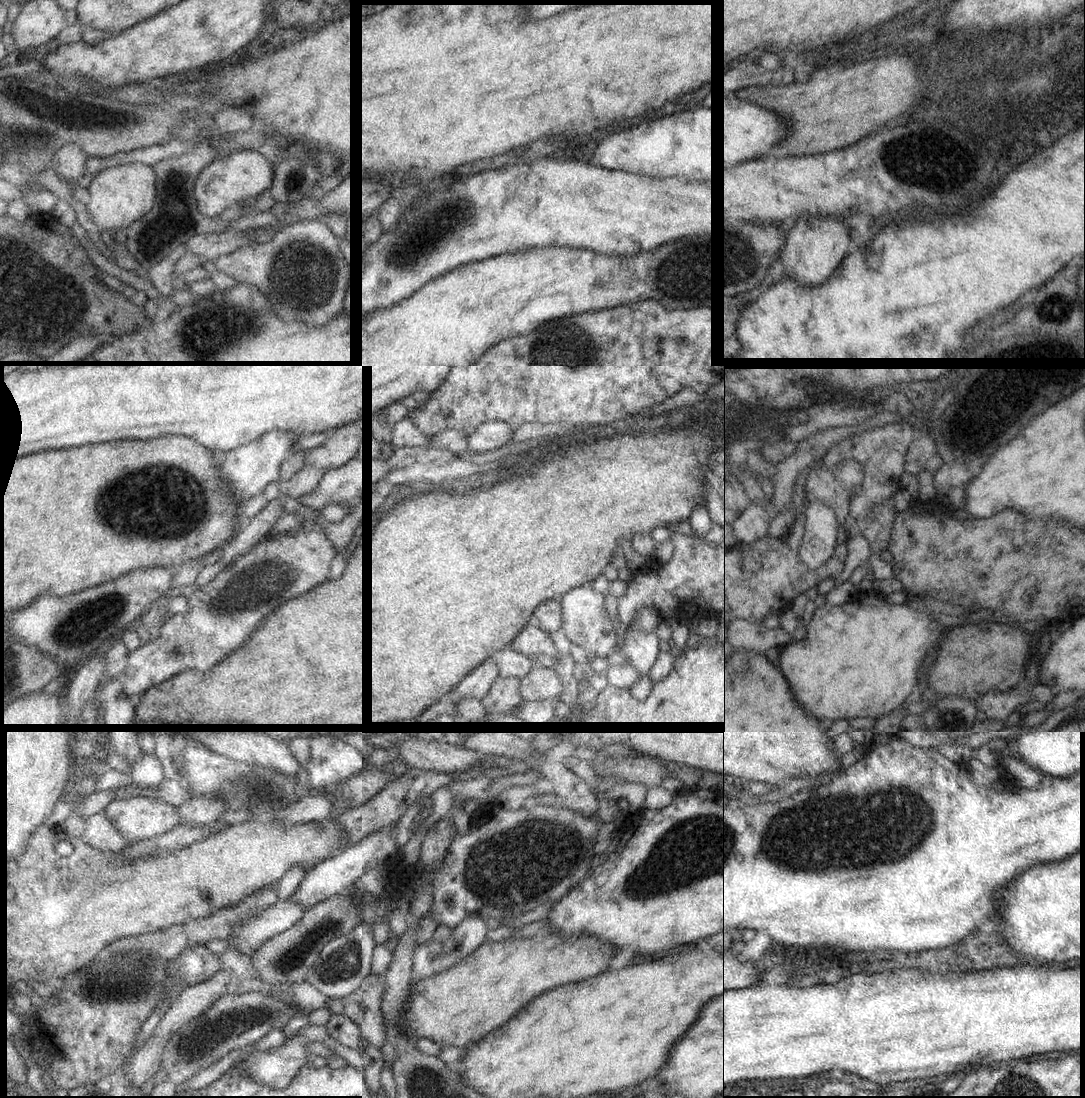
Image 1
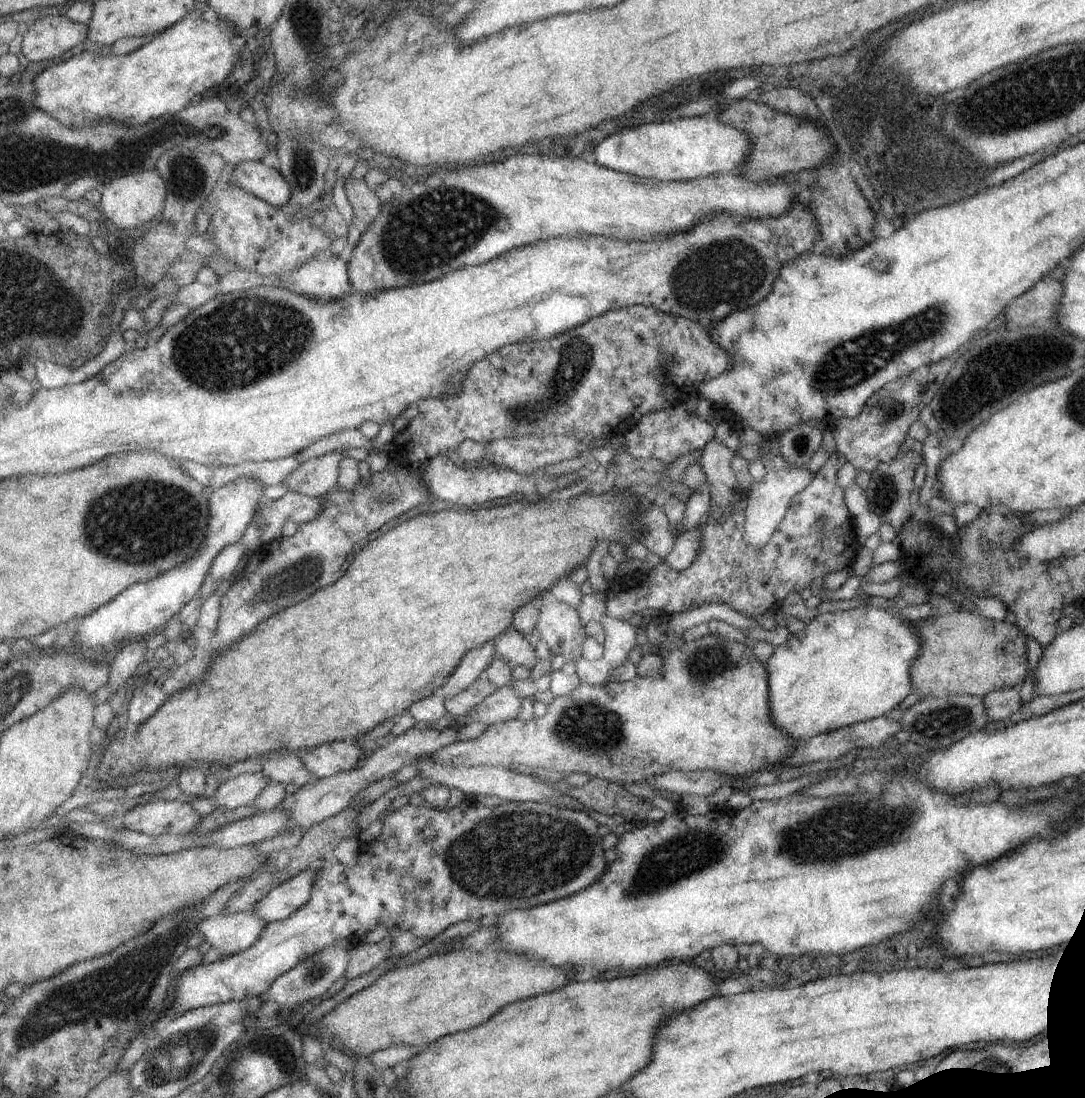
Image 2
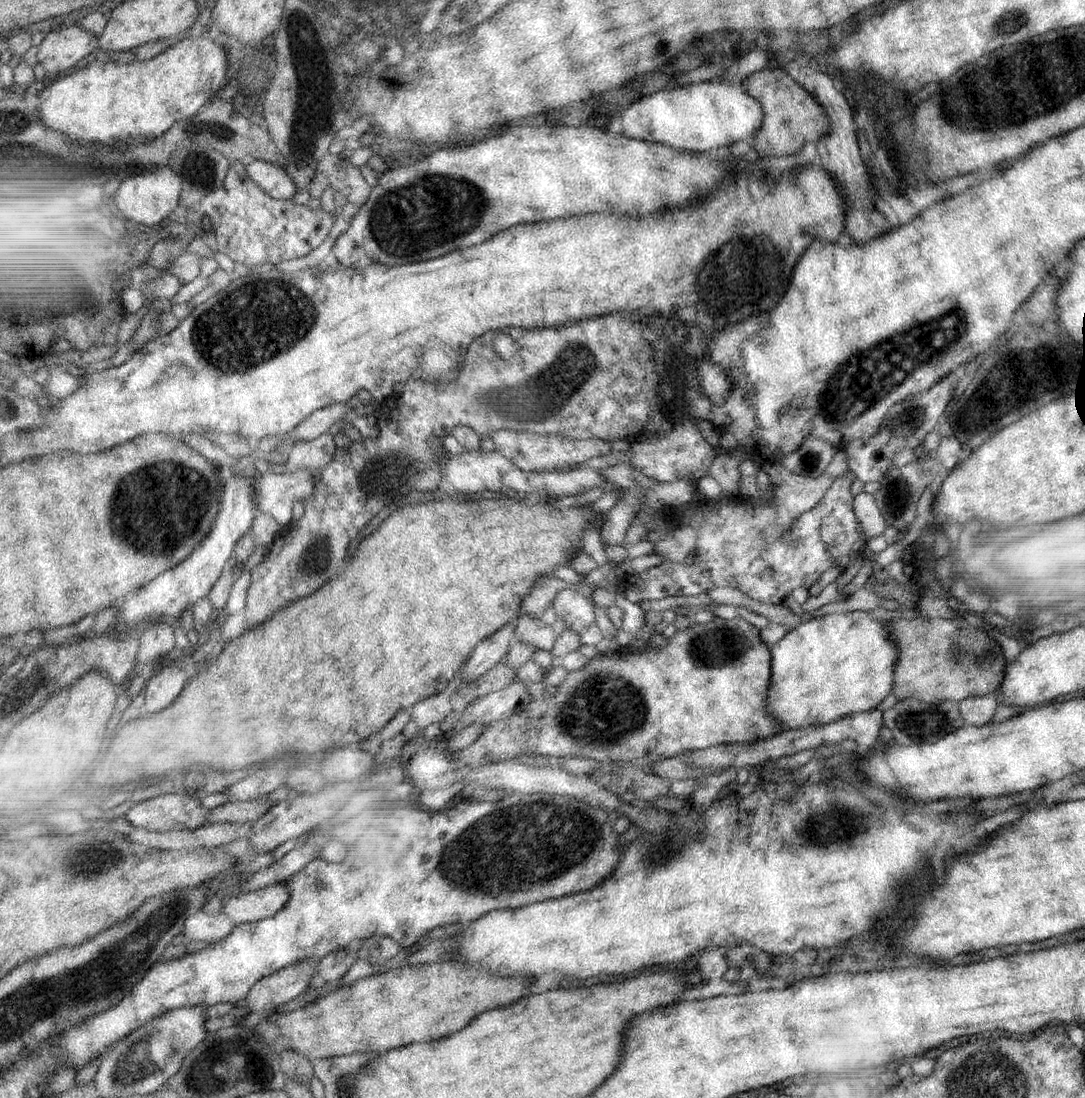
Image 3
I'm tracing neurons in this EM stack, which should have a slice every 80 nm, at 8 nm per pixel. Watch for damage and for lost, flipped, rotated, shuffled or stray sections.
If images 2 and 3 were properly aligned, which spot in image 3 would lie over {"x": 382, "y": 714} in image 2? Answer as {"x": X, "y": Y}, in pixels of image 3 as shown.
{"x": 391, "y": 718}

